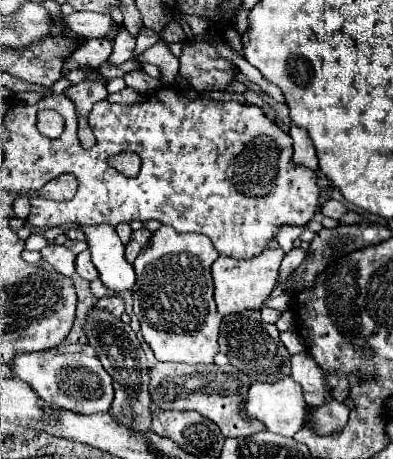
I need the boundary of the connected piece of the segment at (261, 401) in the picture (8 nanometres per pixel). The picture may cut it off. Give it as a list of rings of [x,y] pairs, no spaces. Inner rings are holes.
[[[286,377],[286,379],[276,381],[276,383],[252,383],[244,409],[246,409],[246,413],[250,417],[256,417],[256,419],[264,421],[264,425],[266,425],[268,431],[284,435],[284,437],[294,437],[296,431],[306,421],[308,405],[304,401],[302,387],[296,381],[292,381],[290,377]]]

